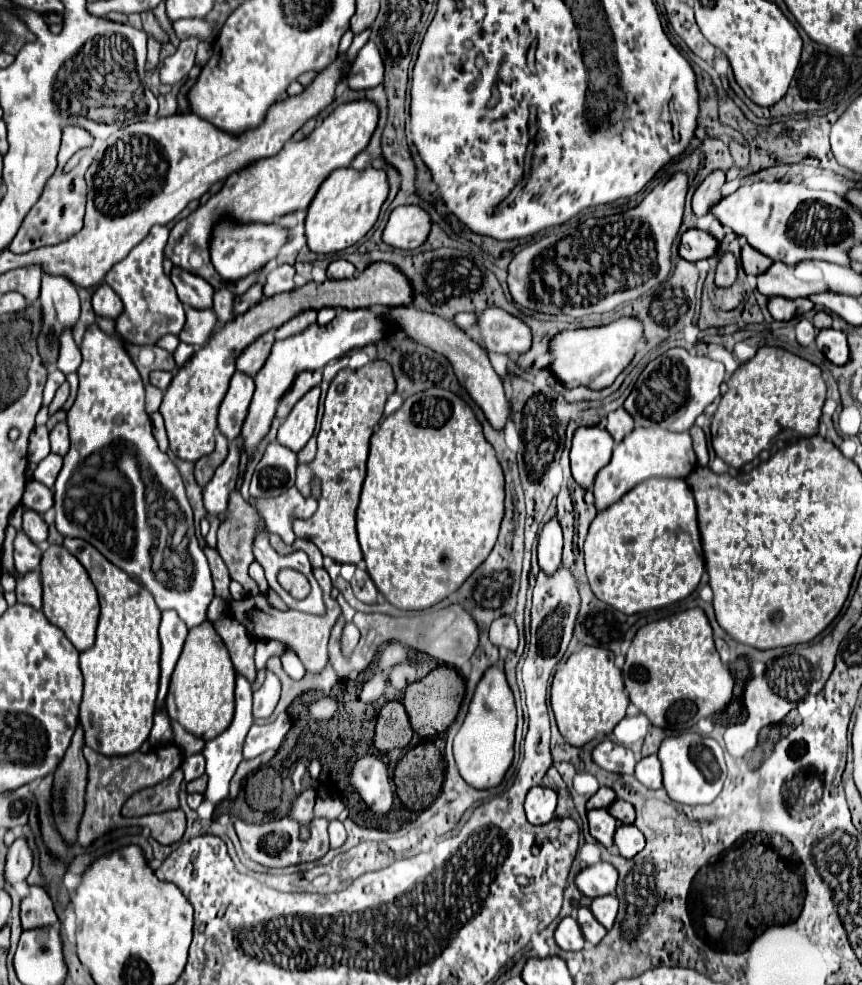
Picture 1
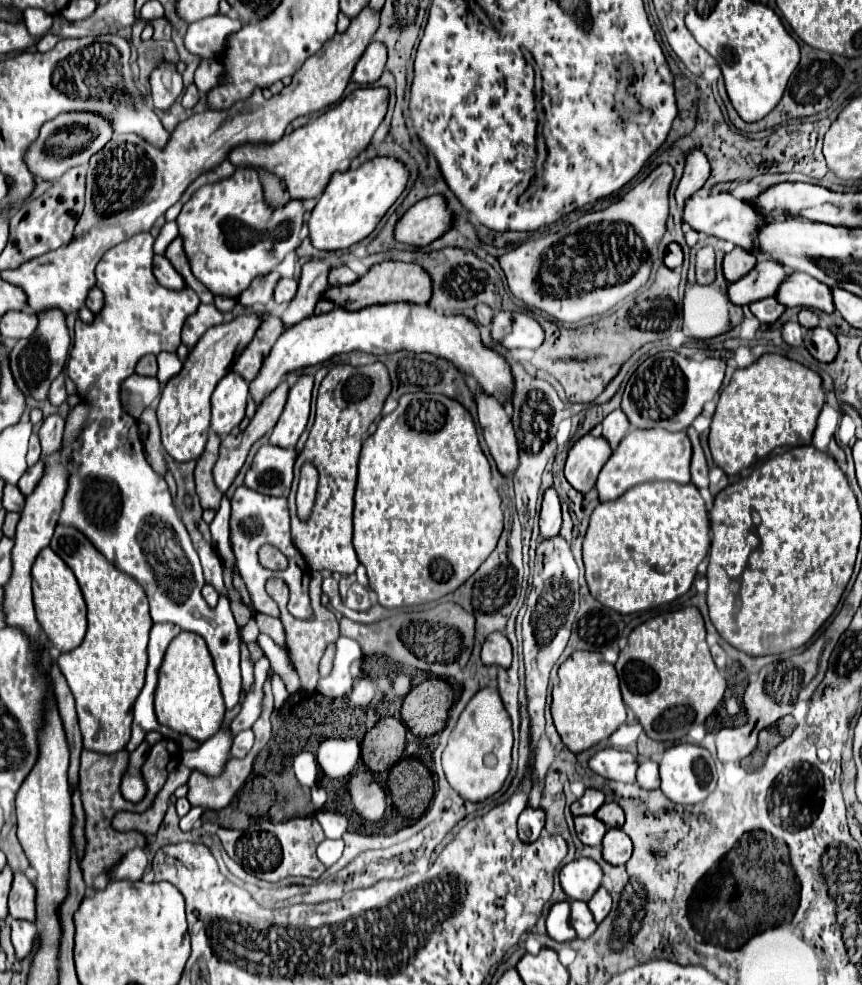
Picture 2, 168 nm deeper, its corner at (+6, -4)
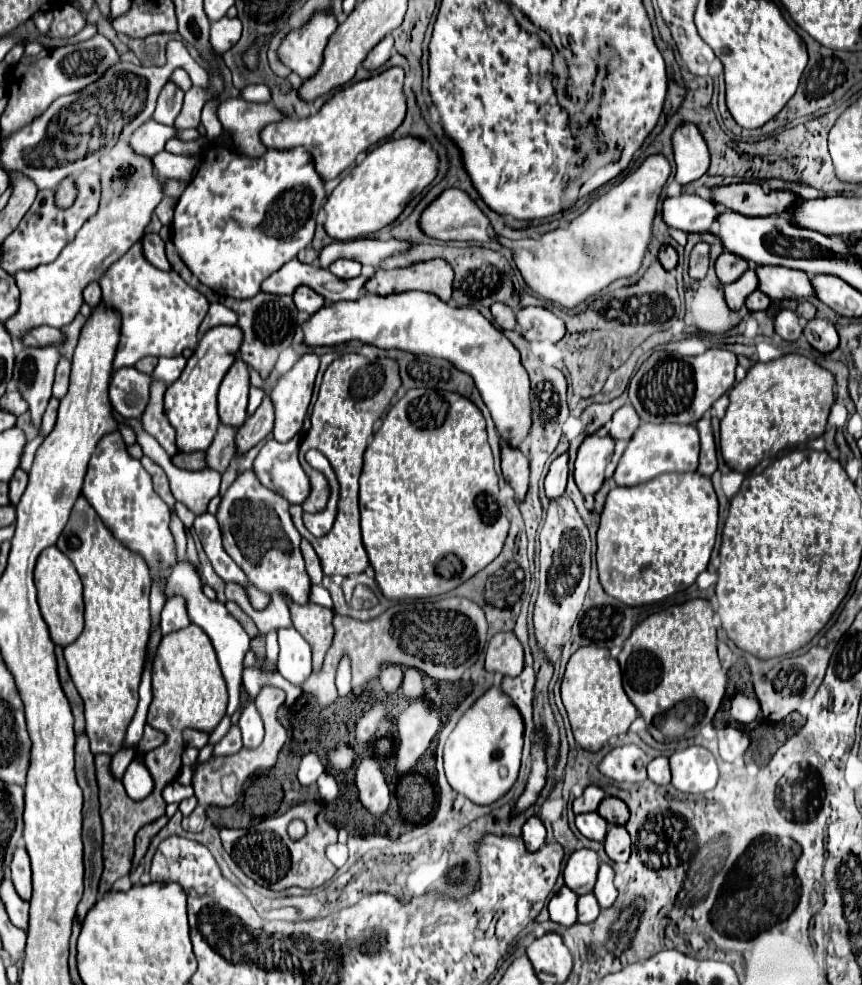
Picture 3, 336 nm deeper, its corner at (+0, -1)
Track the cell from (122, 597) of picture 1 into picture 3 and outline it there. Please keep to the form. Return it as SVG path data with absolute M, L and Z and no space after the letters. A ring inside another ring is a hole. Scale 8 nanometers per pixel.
M83 495L77 499L67 525L57 539L57 547L73 561L83 583L85 627L83 633L65 647L65 661L85 703L85 733L95 755L115 755L121 749L125 729L133 719L139 701L137 689L151 623L151 571L143 555L129 551L111 535Z

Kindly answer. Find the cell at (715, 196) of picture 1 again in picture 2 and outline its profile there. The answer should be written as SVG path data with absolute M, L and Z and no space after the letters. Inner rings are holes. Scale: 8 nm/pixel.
M693 150L687 156L687 164L685 164L683 178L679 180L677 190L675 190L675 198L677 198L677 204L679 204L681 210L685 208L685 202L697 190L701 190L705 186L705 182L709 180L709 174L711 174L711 168L709 168L709 162L707 162L705 154L699 152L699 150Z

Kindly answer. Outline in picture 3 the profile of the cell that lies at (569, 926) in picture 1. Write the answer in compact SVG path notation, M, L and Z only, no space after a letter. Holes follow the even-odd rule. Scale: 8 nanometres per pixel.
M561 887L549 901L549 913L551 921L571 927L577 923L577 895L569 887Z

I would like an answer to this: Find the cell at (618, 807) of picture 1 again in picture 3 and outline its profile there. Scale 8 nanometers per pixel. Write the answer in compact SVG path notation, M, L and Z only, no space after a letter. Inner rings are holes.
M605 797L597 809L597 813L609 823L609 825L625 825L629 819L627 805L617 797Z

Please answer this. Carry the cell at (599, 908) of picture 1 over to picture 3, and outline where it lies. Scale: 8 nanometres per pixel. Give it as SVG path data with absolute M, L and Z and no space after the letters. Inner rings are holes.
M607 863L599 865L599 873L597 873L595 887L593 887L593 895L595 895L595 899L599 901L599 905L603 909L611 907L613 901L617 899L617 889L613 885L613 869L611 869L611 865L607 865Z

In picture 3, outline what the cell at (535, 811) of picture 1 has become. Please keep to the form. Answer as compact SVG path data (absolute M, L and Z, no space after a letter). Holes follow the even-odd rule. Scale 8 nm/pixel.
M527 819L527 823L523 825L523 841L527 851L537 851L545 843L545 825L541 823L541 819Z

